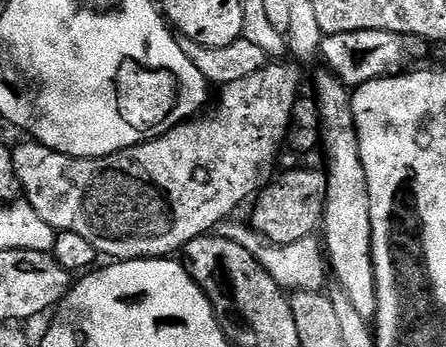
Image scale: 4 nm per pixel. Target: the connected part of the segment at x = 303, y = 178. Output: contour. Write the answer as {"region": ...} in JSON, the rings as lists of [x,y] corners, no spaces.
{"region":[[[295,167],[277,175],[254,196],[255,208],[251,211],[249,226],[268,242],[291,245],[322,228],[327,208],[327,172],[315,167]]]}

